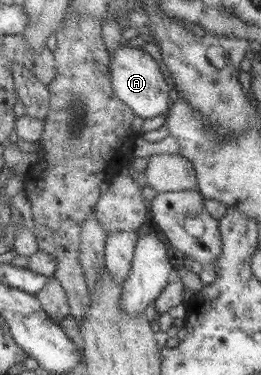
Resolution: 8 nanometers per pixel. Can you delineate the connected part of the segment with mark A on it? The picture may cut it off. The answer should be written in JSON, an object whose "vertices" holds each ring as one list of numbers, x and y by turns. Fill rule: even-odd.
{"vertices":[[122,40,122,44,114,50,114,56,109,59,109,74,115,96,142,120,165,115,173,98,173,90,167,74,157,58,152,57,148,51,127,47,126,44,127,42]]}

